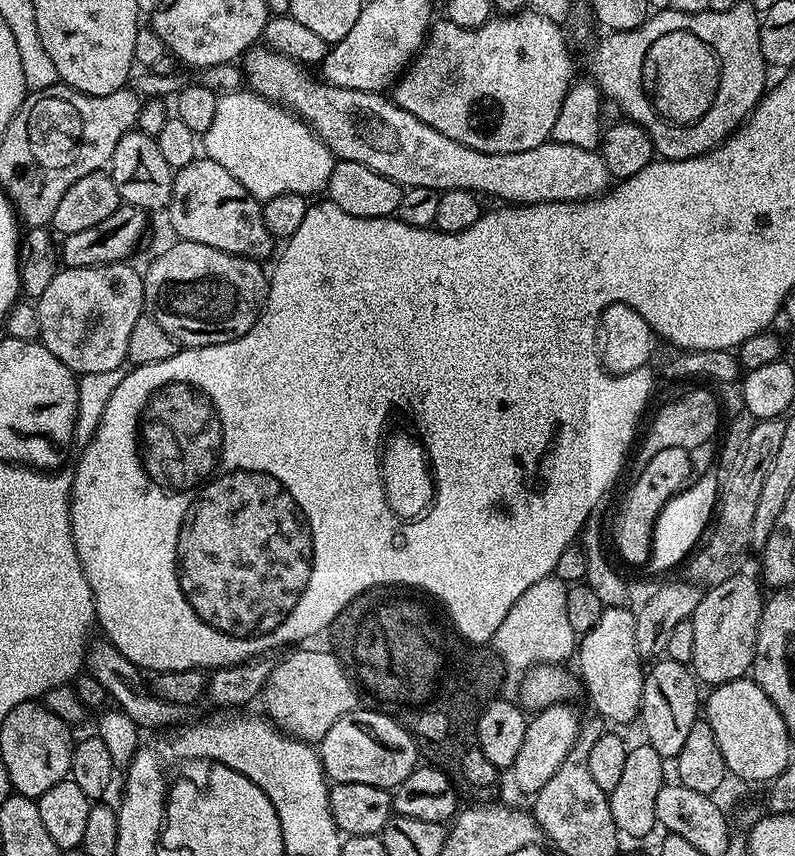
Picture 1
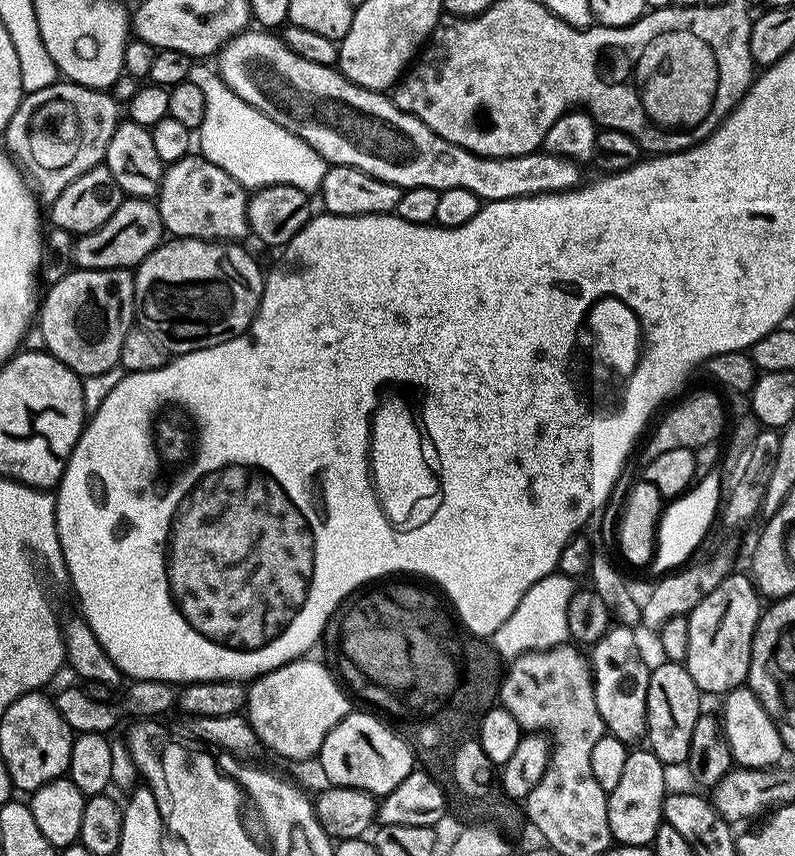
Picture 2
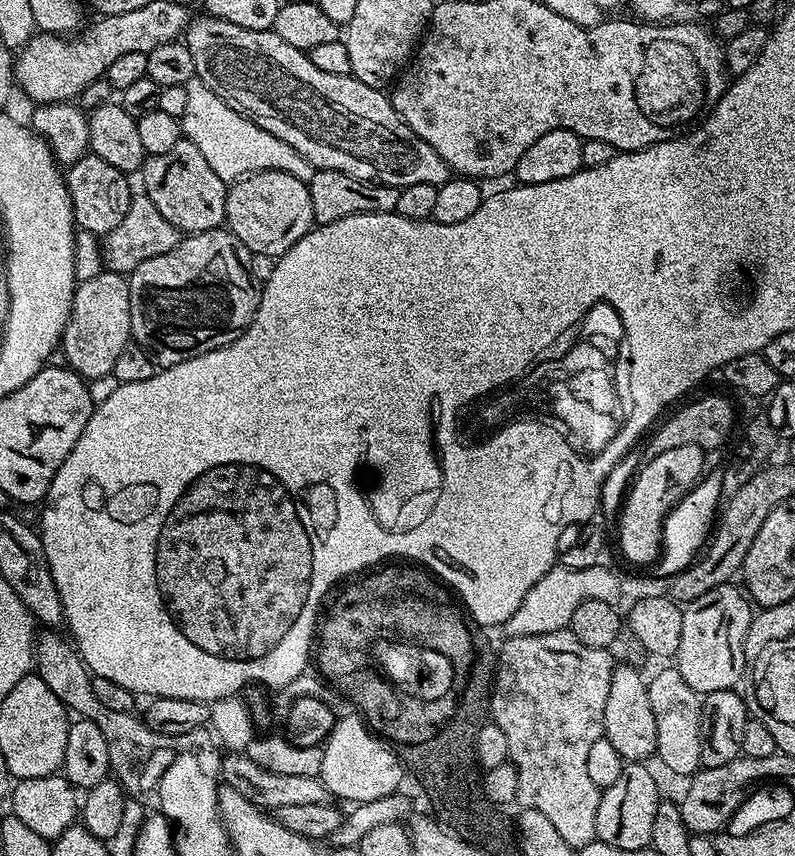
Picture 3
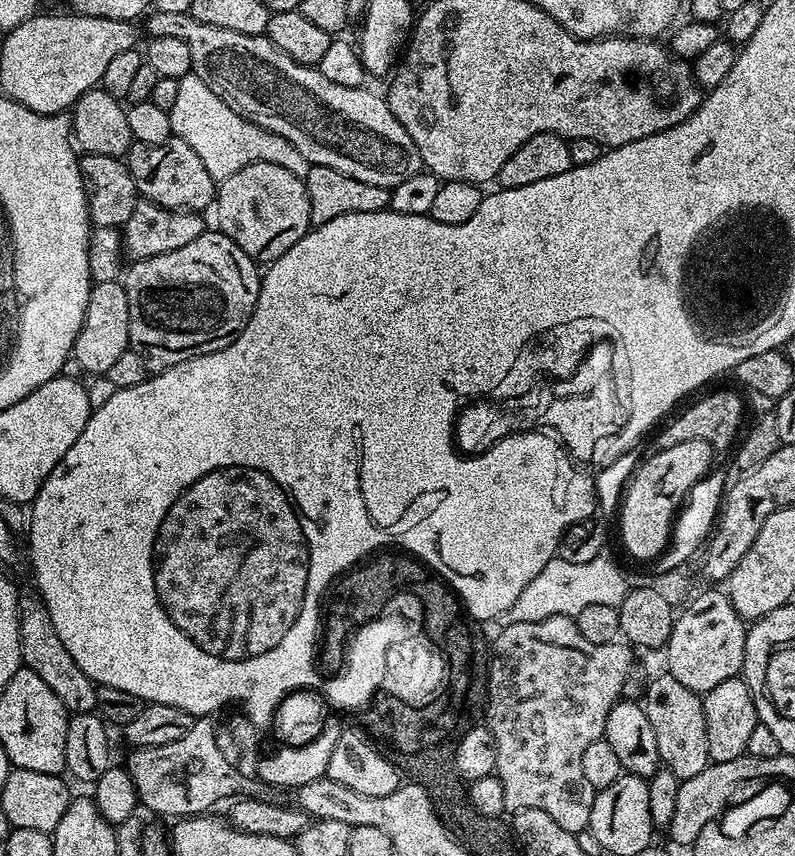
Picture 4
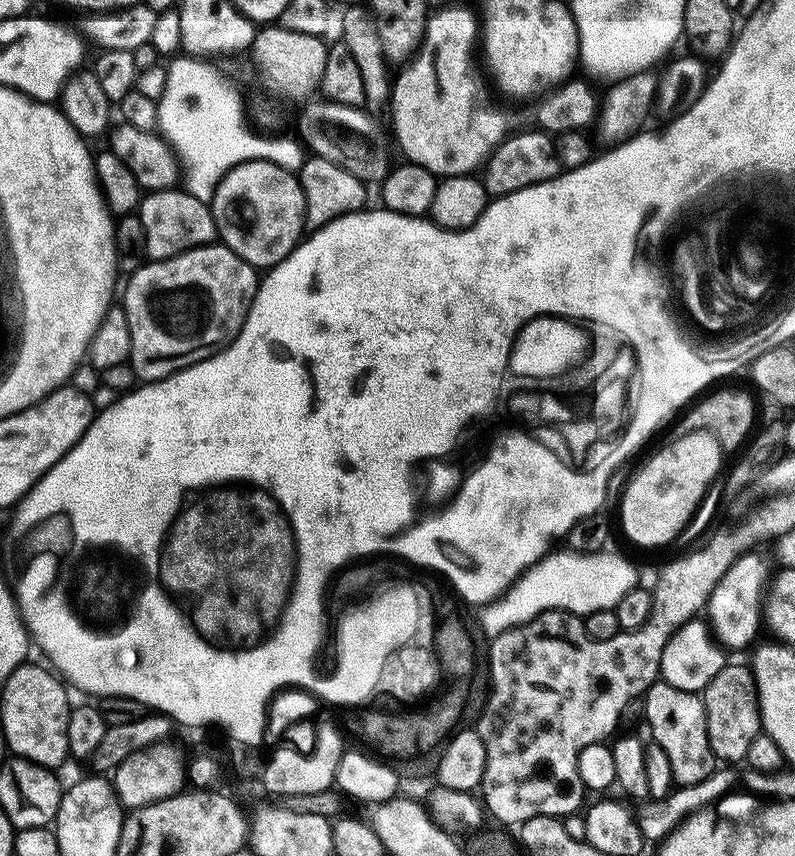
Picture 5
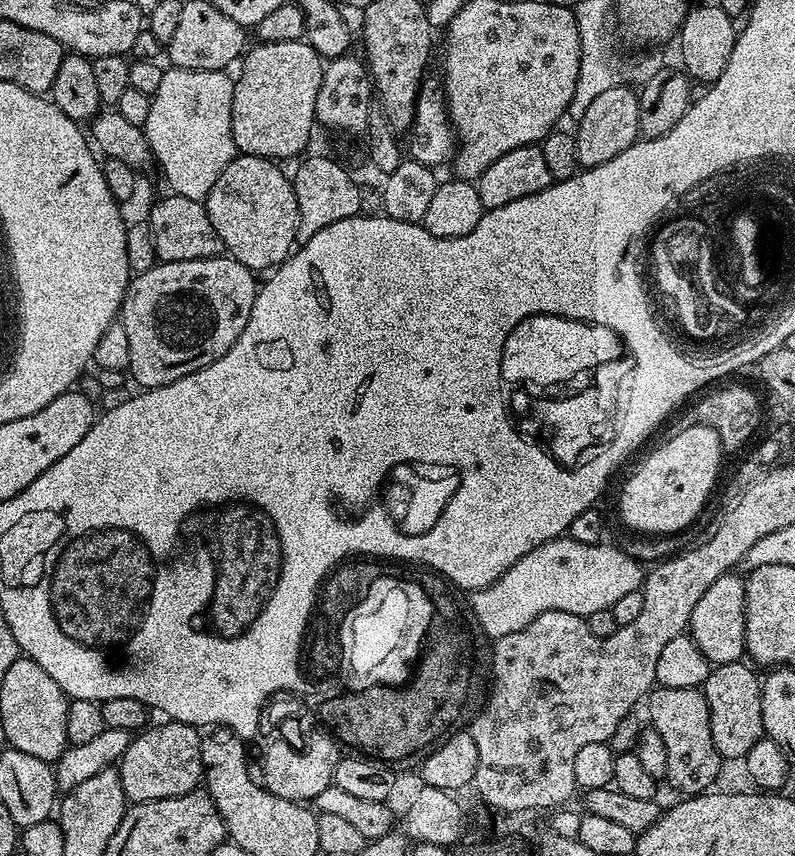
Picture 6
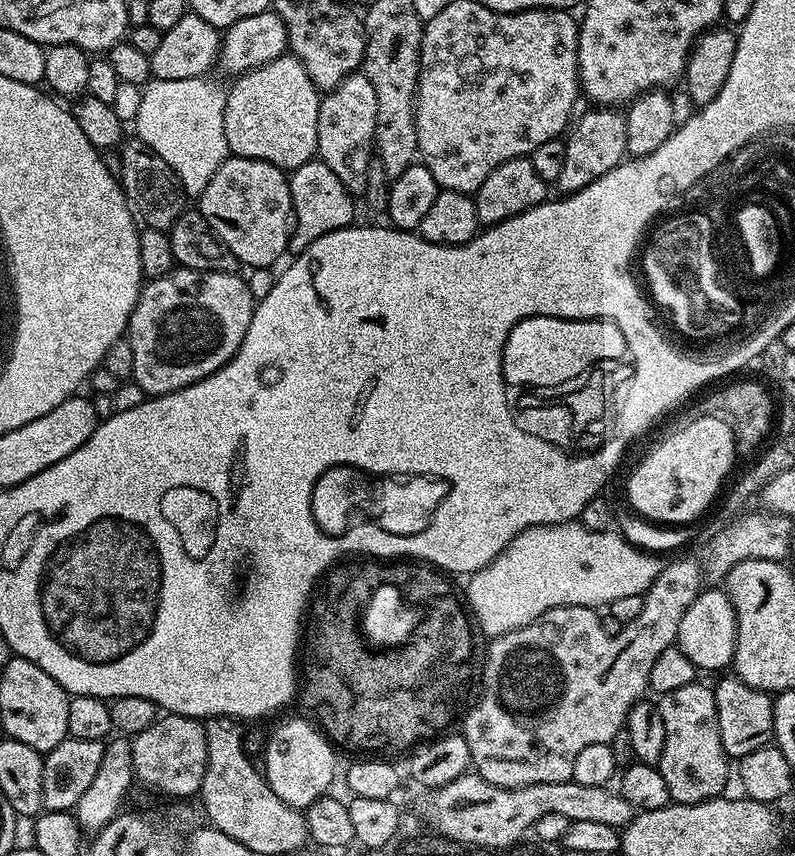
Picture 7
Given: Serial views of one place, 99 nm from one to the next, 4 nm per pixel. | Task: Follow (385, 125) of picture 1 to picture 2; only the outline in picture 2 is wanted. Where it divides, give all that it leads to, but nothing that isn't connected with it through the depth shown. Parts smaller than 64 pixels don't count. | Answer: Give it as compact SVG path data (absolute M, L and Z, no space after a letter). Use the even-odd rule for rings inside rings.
M245 30L236 33L231 39L224 41L215 53L215 71L230 91L242 102L254 106L266 118L278 122L290 134L302 138L312 149L327 160L329 165L345 164L351 168L362 170L379 180L397 184L400 189L414 186L430 186L431 188L461 188L478 194L482 202L489 200L505 200L518 196L537 196L542 192L564 192L581 183L582 177L575 163L563 160L559 156L550 156L540 152L530 156L475 156L473 152L460 146L446 142L434 130L430 130L409 112L402 111L395 102L380 92L360 88L350 81L335 67L306 62L294 50L290 50L279 35L268 30Z

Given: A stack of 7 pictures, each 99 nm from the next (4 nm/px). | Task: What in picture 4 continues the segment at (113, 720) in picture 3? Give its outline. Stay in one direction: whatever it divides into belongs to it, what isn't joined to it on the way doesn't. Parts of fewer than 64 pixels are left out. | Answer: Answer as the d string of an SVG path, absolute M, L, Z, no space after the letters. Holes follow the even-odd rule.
M21 587L18 592L18 610L20 611L20 658L23 667L34 670L54 694L58 694L58 702L67 708L69 713L92 712L96 706L97 685L92 683L88 675L70 658L70 650L62 646L62 638L58 638L58 630L54 630L54 622L44 605L40 593L31 587ZM208 716L197 717L185 737L178 738L176 742L164 743L161 748L132 748L129 751L124 767L132 779L137 799L143 807L145 805L154 812L168 814L171 818L186 818L209 811L210 806L224 798L268 801L275 797L276 792L271 785L262 783L259 777L244 776L222 755L216 740L218 730L217 727L214 728L211 720L213 719Z

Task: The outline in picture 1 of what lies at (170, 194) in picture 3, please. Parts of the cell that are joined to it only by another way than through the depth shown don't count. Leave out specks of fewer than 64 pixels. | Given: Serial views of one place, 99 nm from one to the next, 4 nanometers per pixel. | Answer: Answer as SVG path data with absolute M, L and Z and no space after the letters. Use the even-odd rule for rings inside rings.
M197 158L190 166L175 169L166 215L181 240L202 242L202 246L214 246L214 250L246 256L257 262L264 262L268 255L273 255L274 238L264 221L261 201L252 196L230 170L213 160Z

